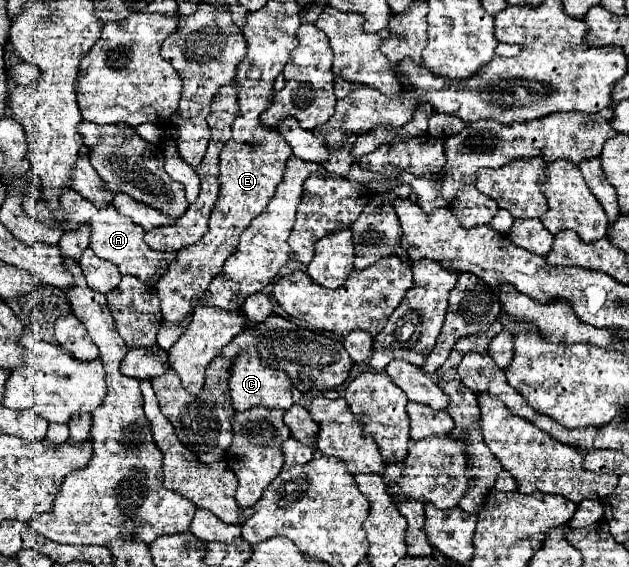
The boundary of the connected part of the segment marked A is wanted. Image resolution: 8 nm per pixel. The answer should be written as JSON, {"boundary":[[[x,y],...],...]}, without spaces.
{"boundary":[[[28,191],[26,193],[26,207],[28,207],[28,213],[32,217],[38,217],[40,221],[44,221],[46,225],[54,225],[54,227],[60,227],[64,231],[70,231],[70,229],[76,229],[80,223],[90,223],[90,229],[92,229],[92,235],[90,235],[90,241],[92,241],[92,251],[100,257],[100,259],[106,259],[106,261],[112,261],[118,271],[122,275],[134,275],[138,277],[140,281],[148,283],[150,279],[154,279],[154,275],[162,275],[168,271],[170,263],[176,259],[176,253],[158,253],[158,251],[152,251],[146,243],[144,243],[144,229],[134,225],[128,217],[120,215],[114,207],[106,207],[106,209],[98,209],[94,207],[90,201],[86,201],[84,197],[80,197],[76,191],[66,191],[62,195],[62,209],[66,209],[68,213],[68,221],[64,225],[58,225],[56,221],[52,221],[50,217],[50,209],[46,209],[46,203],[40,199],[38,191]]]}

